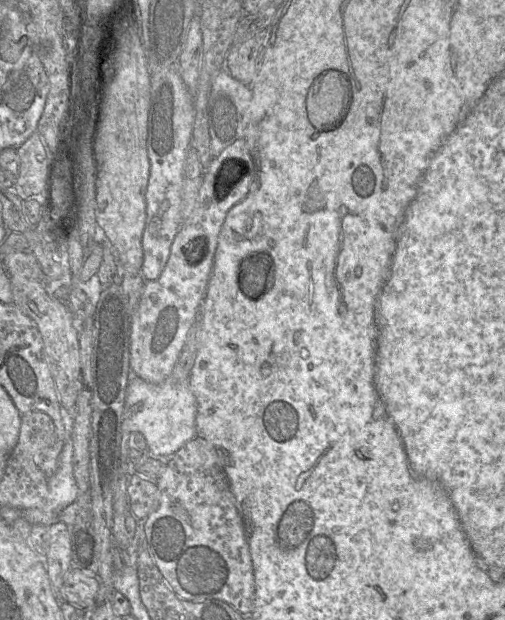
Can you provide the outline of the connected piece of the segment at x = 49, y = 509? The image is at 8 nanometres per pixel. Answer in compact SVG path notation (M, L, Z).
M66 439L59 456L56 473L47 479L48 495L40 508L21 510L21 518L31 525L50 526L58 523L60 512L78 497L78 486L73 472L73 441Z

